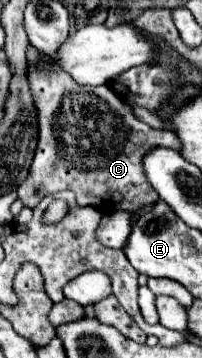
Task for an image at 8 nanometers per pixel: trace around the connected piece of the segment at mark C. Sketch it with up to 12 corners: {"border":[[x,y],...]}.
{"border":[[27,47],[39,145],[25,207],[69,189],[129,211],[159,199],[143,149],[181,153],[109,85]]}

